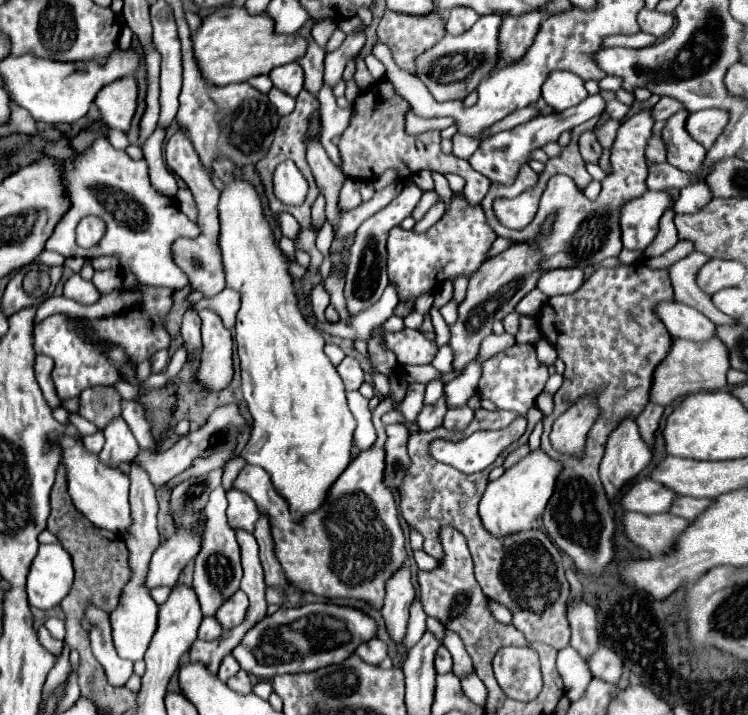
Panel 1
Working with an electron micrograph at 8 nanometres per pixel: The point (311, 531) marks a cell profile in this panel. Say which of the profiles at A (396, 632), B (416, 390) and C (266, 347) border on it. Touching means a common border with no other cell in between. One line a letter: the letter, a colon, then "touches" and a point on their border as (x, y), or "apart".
A: touches (385, 584)
B: touches (404, 395)
C: touches (286, 500)

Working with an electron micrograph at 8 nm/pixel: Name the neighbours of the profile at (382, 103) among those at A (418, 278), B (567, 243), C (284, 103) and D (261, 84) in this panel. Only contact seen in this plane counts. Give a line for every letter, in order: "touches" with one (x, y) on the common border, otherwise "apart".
A: touches (468, 200)
B: touches (486, 193)
C: apart
D: apart

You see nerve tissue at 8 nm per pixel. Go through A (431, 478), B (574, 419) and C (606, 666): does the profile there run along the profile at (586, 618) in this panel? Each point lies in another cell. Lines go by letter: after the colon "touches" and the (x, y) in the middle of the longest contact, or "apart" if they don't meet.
A: touches (569, 626)
B: apart
C: touches (593, 652)

